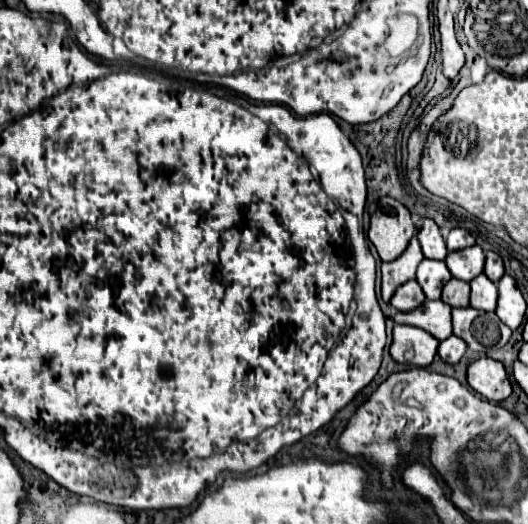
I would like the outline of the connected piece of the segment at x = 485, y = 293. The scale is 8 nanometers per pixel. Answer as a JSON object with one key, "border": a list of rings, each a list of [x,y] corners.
{"border":[[[480,274],[470,282],[470,288],[472,288],[472,292],[470,292],[472,308],[484,310],[484,312],[492,312],[496,308],[498,292],[496,292],[496,284],[492,280],[488,280],[484,274]]]}

